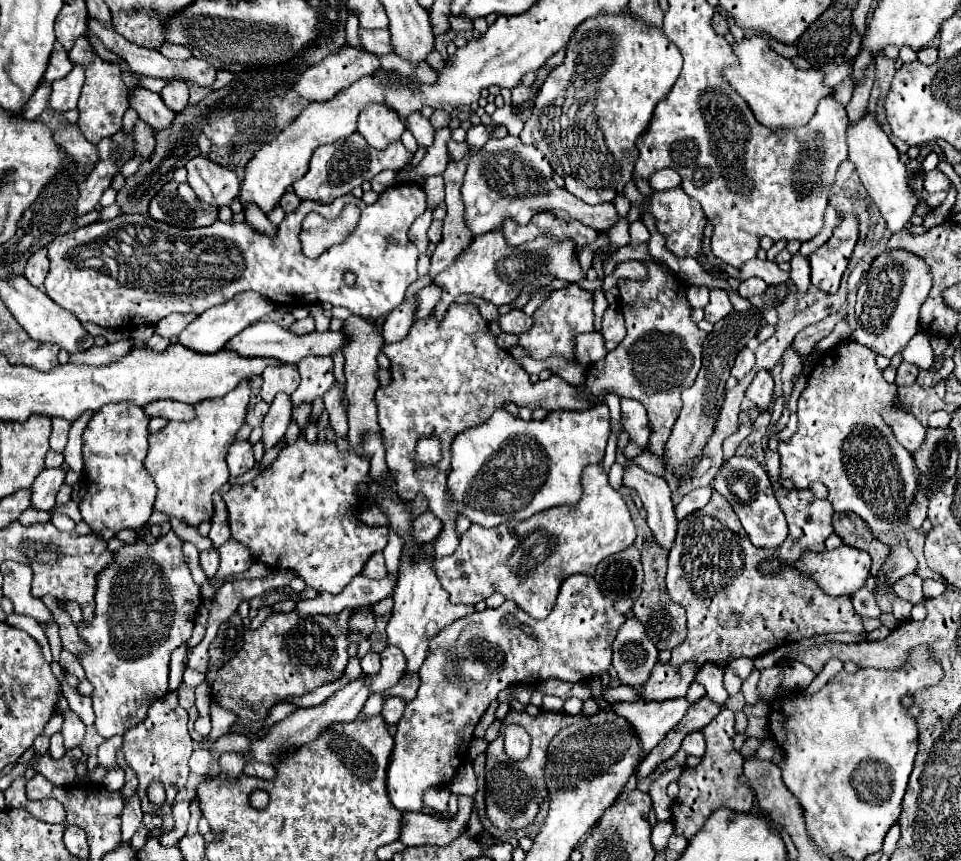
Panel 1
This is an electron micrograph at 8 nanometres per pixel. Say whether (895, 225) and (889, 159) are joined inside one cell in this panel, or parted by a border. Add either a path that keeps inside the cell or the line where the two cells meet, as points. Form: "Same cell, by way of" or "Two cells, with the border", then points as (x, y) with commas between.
Same cell, by way of (894, 174)

